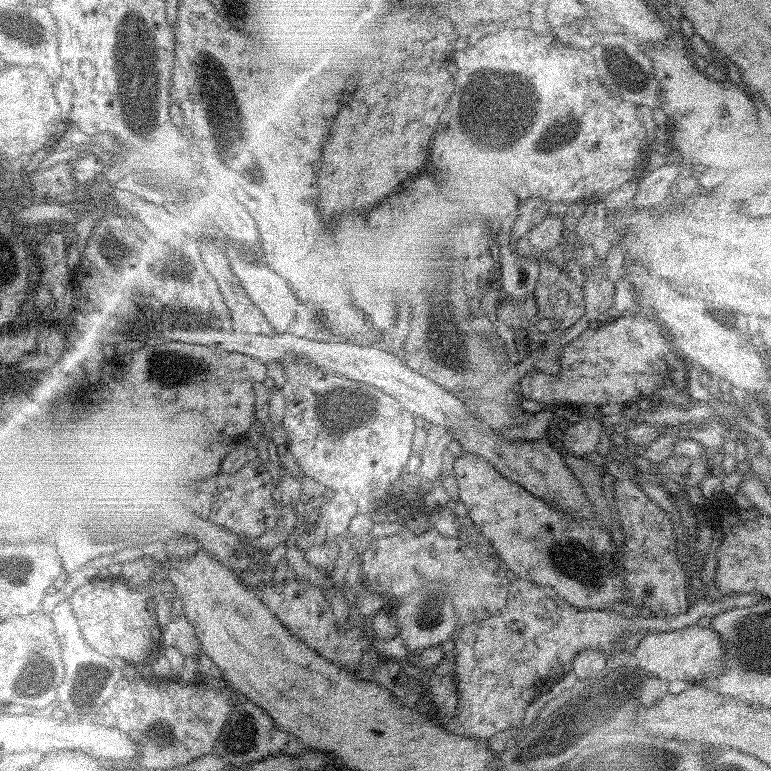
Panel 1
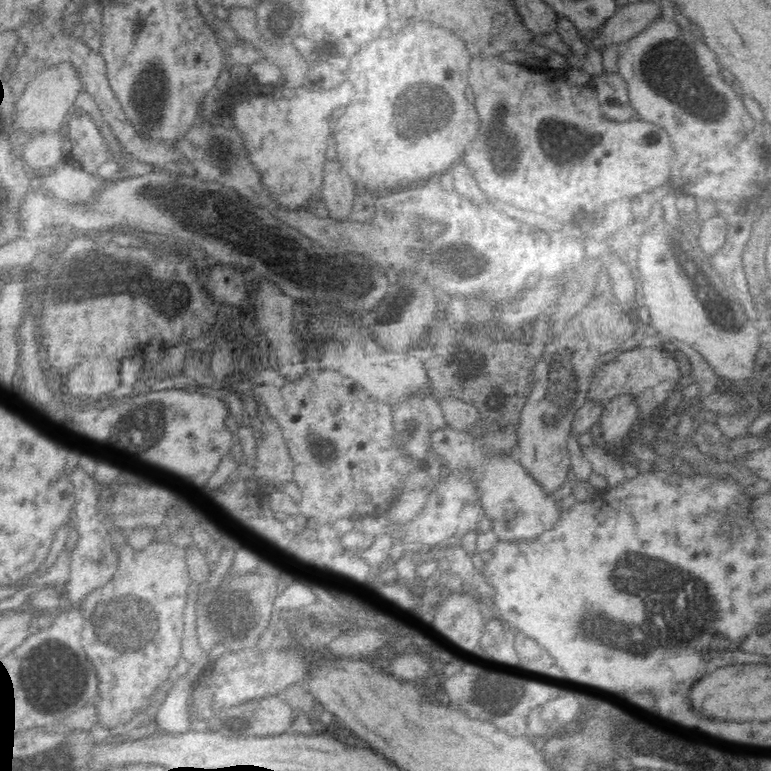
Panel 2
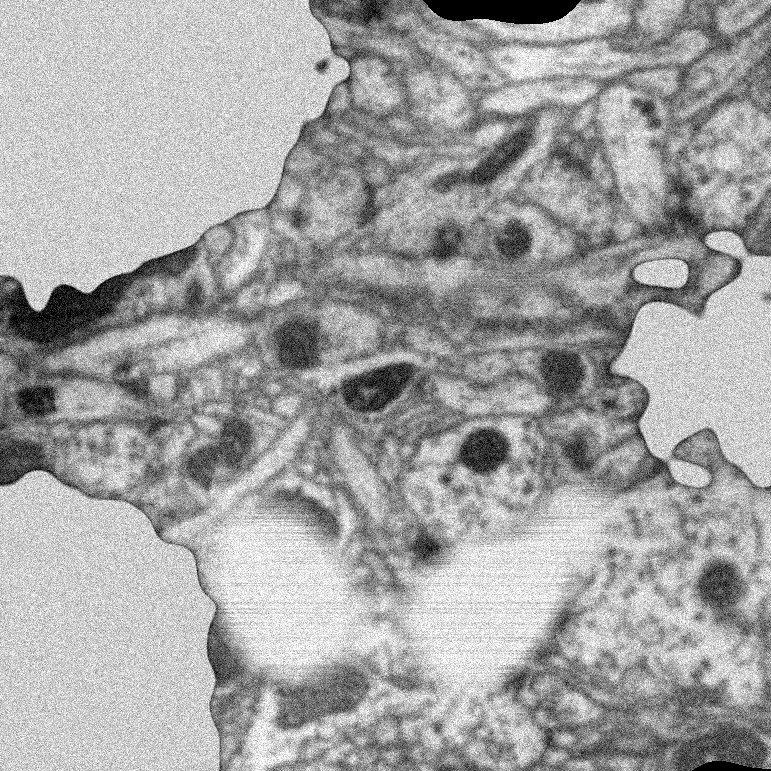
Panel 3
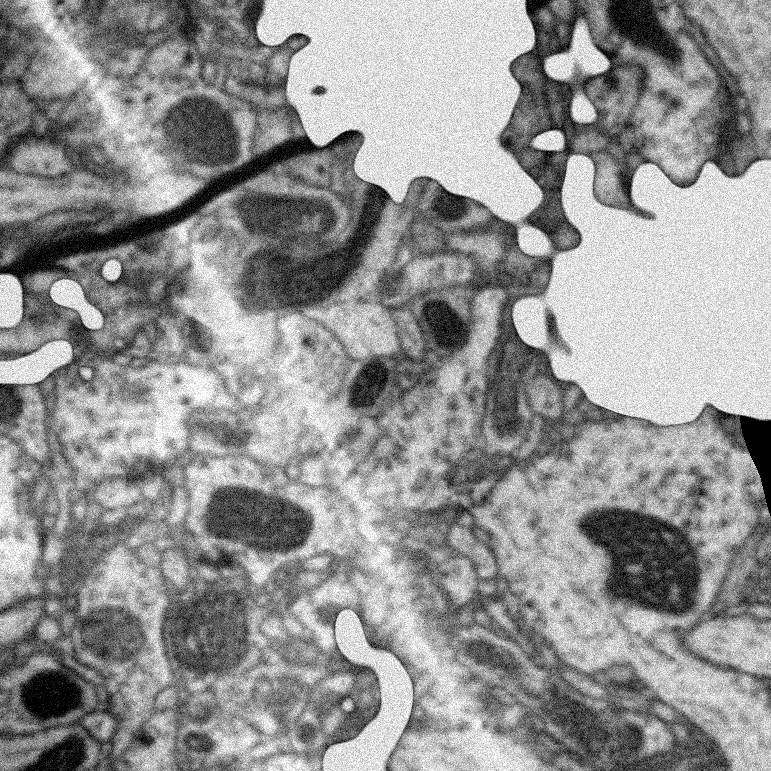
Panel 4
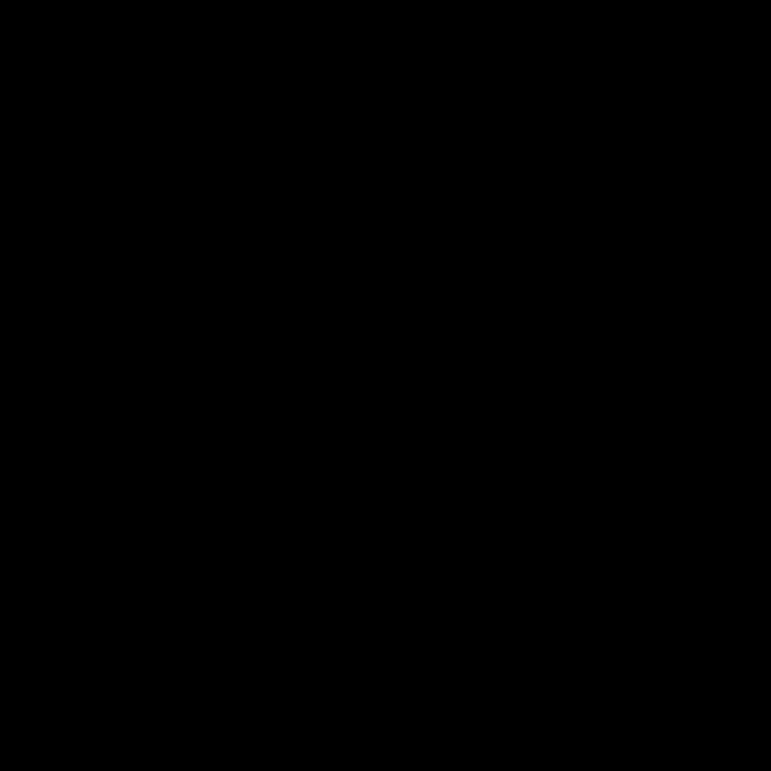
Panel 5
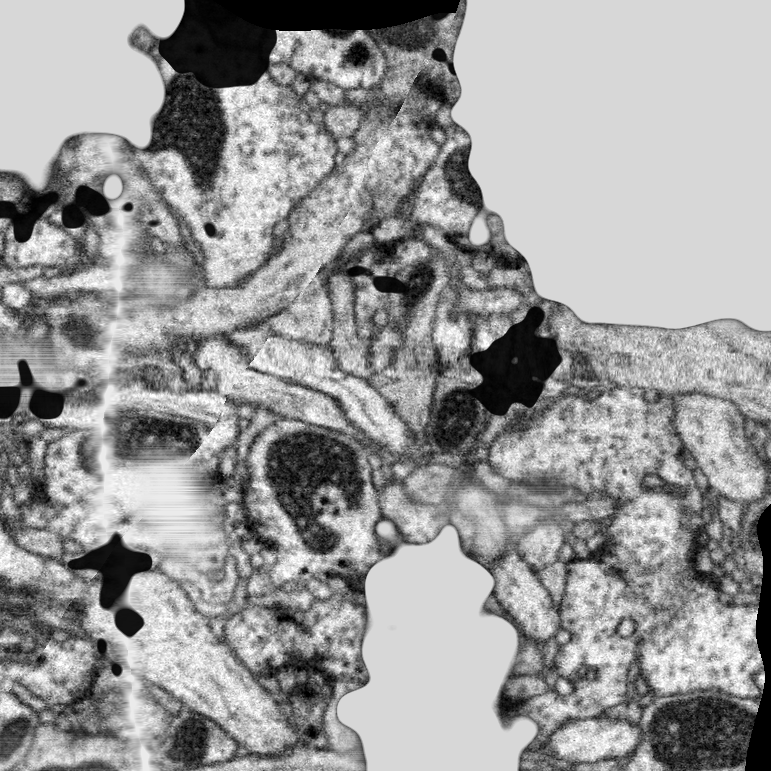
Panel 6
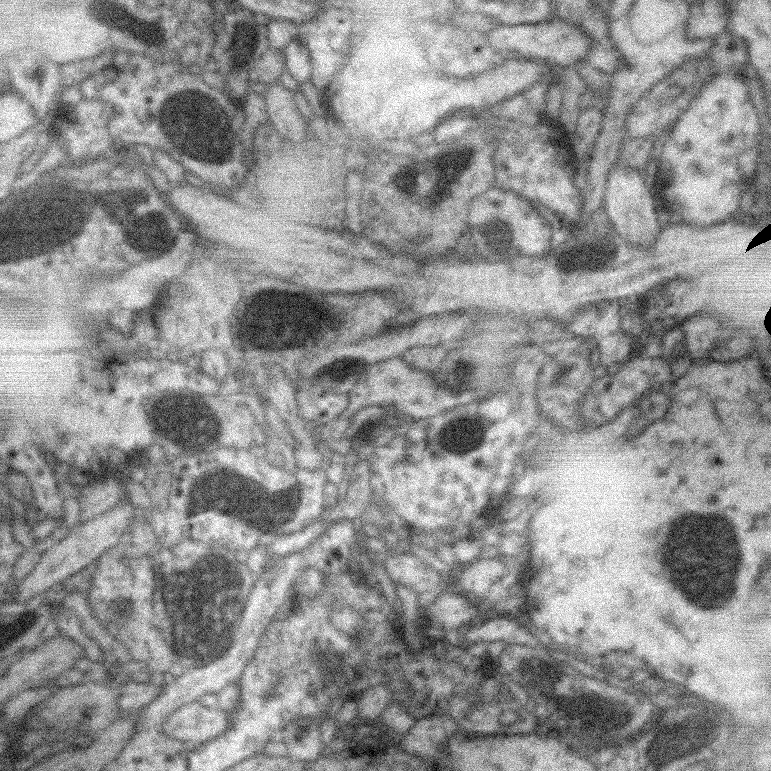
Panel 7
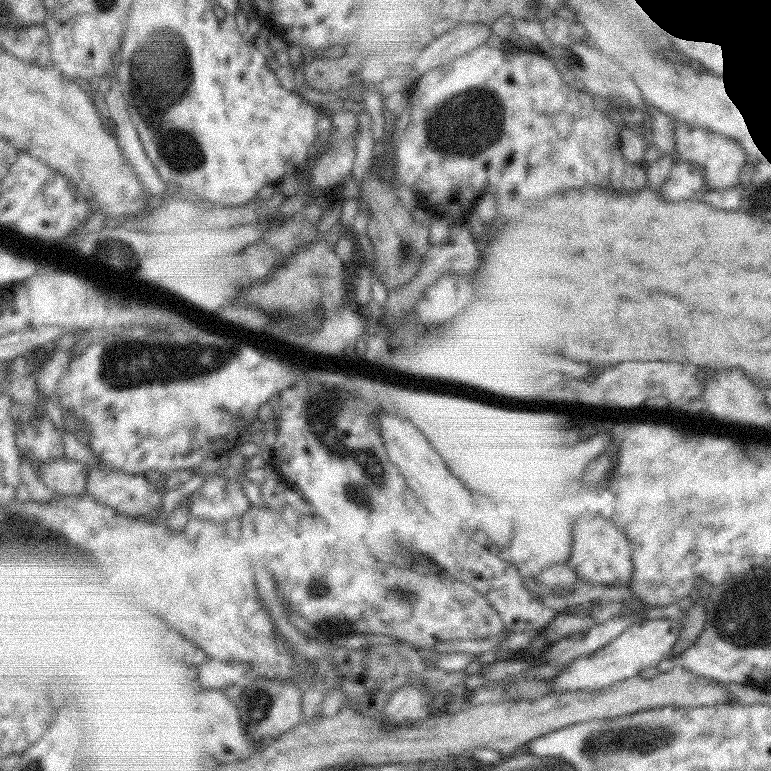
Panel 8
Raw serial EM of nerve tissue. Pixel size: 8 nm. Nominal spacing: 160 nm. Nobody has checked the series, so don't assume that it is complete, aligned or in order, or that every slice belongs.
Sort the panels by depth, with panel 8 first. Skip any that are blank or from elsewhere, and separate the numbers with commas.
8, 6, 1, 2, 4, 7, 3

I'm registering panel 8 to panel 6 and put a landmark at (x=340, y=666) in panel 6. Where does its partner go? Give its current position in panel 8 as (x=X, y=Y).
(x=409, y=626)

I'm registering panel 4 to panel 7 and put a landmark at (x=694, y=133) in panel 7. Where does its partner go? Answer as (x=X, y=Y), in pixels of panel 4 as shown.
(x=664, y=100)

